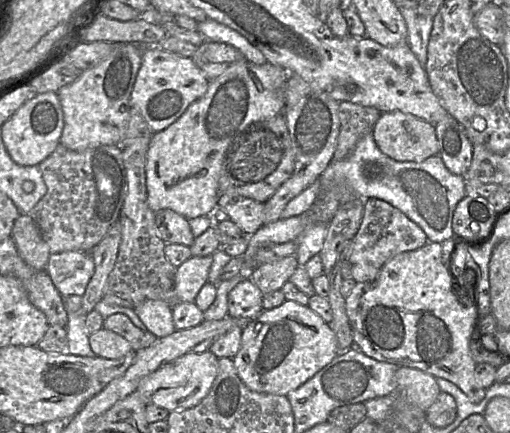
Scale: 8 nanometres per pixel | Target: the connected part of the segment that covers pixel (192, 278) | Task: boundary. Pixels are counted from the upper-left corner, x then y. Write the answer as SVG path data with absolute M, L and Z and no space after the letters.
M213 255L192 256L177 267L175 295L178 302L194 302L201 288L209 282Z

